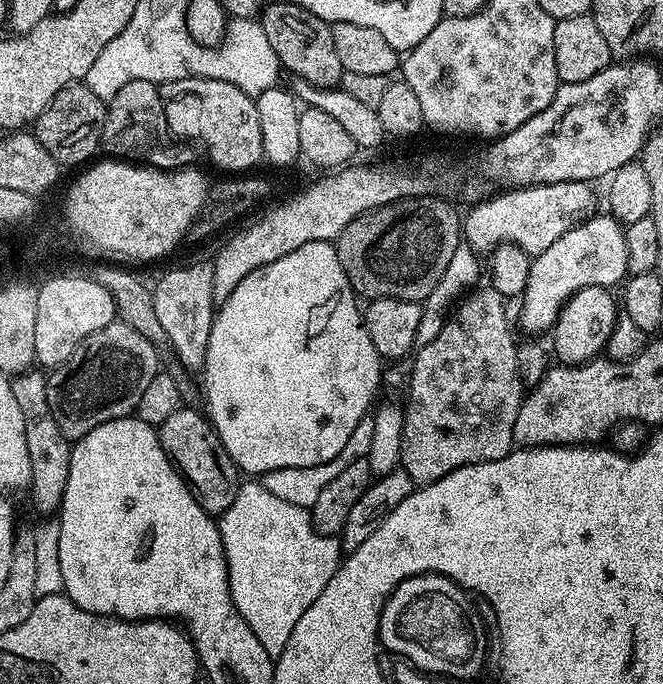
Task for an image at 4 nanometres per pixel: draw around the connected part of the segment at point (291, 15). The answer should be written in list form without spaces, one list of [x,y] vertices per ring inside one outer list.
[[[295,2],[288,4],[272,4],[263,9],[259,17],[262,30],[266,30],[266,39],[274,54],[278,54],[281,69],[288,68],[297,80],[305,80],[315,88],[335,88],[344,76],[342,62],[338,62],[338,54],[334,50],[334,34],[332,24],[327,20],[310,14]]]

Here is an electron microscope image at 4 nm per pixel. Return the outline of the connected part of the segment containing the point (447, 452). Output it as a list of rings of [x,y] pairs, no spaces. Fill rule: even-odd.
[[[480,286],[475,290],[469,291],[455,305],[454,311],[445,319],[442,326],[442,334],[438,334],[438,338],[434,338],[434,342],[419,345],[418,351],[415,353],[416,361],[412,364],[412,377],[408,380],[408,400],[404,408],[404,429],[402,430],[402,450],[400,451],[399,467],[406,474],[410,474],[413,485],[423,486],[438,482],[438,478],[442,478],[446,474],[450,474],[454,470],[458,470],[462,466],[470,466],[471,464],[481,464],[482,462],[494,462],[501,460],[514,448],[514,418],[518,418],[518,410],[520,409],[520,401],[526,395],[526,389],[518,378],[518,362],[516,361],[516,345],[517,337],[512,337],[512,328],[508,325],[508,312],[504,309],[506,304],[505,297],[501,296],[498,290],[494,290],[490,286]]]

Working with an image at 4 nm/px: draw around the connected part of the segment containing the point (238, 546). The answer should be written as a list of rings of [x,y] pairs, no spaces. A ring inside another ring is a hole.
[[[260,482],[241,483],[238,494],[234,494],[234,502],[230,502],[225,512],[219,513],[218,523],[226,554],[232,605],[238,614],[242,614],[246,626],[254,630],[258,642],[262,642],[262,650],[273,658],[278,657],[282,650],[286,650],[286,642],[290,642],[290,634],[294,626],[298,626],[298,618],[314,606],[314,598],[326,590],[326,582],[330,582],[340,569],[342,549],[339,539],[316,531],[309,509],[282,502],[282,498],[270,494],[270,490],[266,490]]]

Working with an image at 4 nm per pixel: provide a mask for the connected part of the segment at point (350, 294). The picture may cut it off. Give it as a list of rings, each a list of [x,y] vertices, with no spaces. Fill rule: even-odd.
[[[306,242],[306,246],[298,246],[298,250],[286,254],[286,258],[278,258],[278,262],[270,262],[242,278],[238,286],[234,286],[234,294],[219,305],[216,320],[210,330],[210,342],[206,346],[206,358],[202,369],[204,376],[204,396],[208,399],[206,415],[211,420],[222,446],[226,446],[226,454],[235,462],[241,473],[257,472],[263,474],[270,470],[283,468],[317,468],[320,464],[330,462],[350,442],[350,434],[358,427],[362,417],[369,415],[373,407],[372,399],[380,388],[380,364],[382,358],[378,350],[374,350],[374,342],[370,342],[370,334],[366,334],[366,326],[358,303],[356,291],[346,278],[346,270],[342,270],[342,262],[338,262],[335,243]]]

